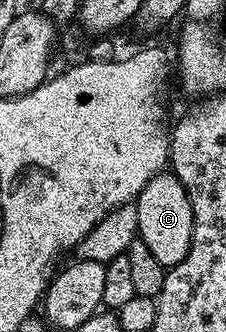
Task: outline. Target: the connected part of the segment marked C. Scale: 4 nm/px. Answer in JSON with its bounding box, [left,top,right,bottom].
[138,170,192,270]

